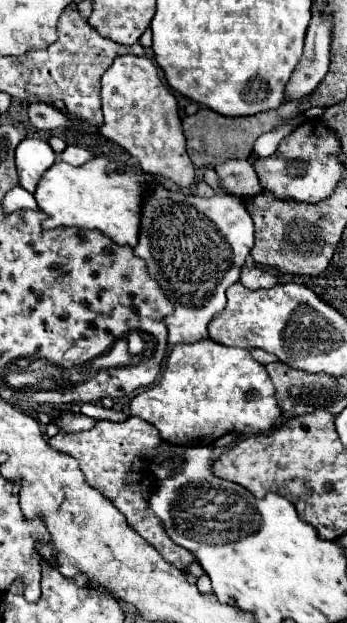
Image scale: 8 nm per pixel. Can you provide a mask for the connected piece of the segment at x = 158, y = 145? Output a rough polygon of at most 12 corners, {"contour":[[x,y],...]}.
{"contour":[[147,57],[101,77],[99,133],[189,189],[177,101]]}

